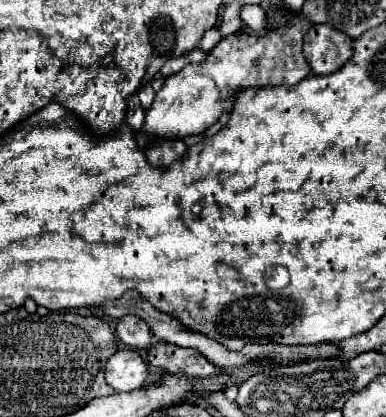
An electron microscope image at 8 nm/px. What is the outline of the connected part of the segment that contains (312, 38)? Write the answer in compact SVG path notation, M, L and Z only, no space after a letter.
M312 25L304 35L304 57L314 75L336 73L352 57L352 39L328 25Z

